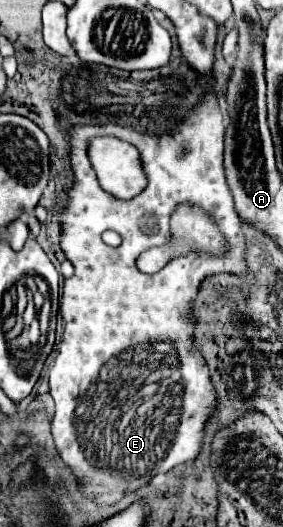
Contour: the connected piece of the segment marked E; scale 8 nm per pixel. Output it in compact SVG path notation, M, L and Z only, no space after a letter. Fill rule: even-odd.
M209 94L187 118L185 126L179 126L175 134L155 138L139 134L131 128L121 126L77 126L71 138L71 164L75 172L75 184L69 192L69 202L59 216L61 226L61 250L67 260L75 266L75 274L63 282L63 294L59 300L61 318L65 322L63 342L59 354L49 372L51 396L55 400L53 416L53 438L55 446L83 480L85 494L91 494L101 504L117 502L125 490L145 486L155 474L171 470L175 464L195 460L203 442L203 424L215 406L215 390L209 382L205 360L193 350L193 326L183 320L189 314L191 302L197 296L199 282L205 276L219 272L245 274L245 238L241 232L239 216L233 208L233 196L227 188L223 172L223 144L225 124L217 100ZM95 136L119 136L135 148L139 148L143 168L147 170L147 188L141 196L131 200L115 200L99 188L99 180L91 162L87 160L87 140ZM179 204L199 204L227 236L227 256L179 256L171 260L157 274L143 274L137 270L137 256L153 246L167 244L171 240L169 220L171 212ZM105 230L115 230L123 242L117 248L107 246L101 240Z

